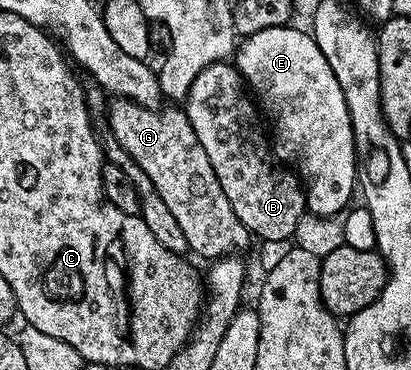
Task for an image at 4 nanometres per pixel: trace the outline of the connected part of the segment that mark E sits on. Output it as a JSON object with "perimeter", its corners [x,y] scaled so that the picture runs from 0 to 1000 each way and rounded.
{"perimeter":[[[710,73],[628,81],[628,92],[591,100],[572,132],[569,170],[611,257],[628,273],[640,311],[662,322],[662,408],[684,443],[730,478],[747,570],[774,584],[825,584],[859,549],[856,516],[864,522],[871,508],[866,376],[856,359],[852,308],[832,232],[822,232],[822,211],[813,211],[813,189],[803,189],[793,146],[774,135],[774,114],[757,84],[740,78],[737,86]]]}

